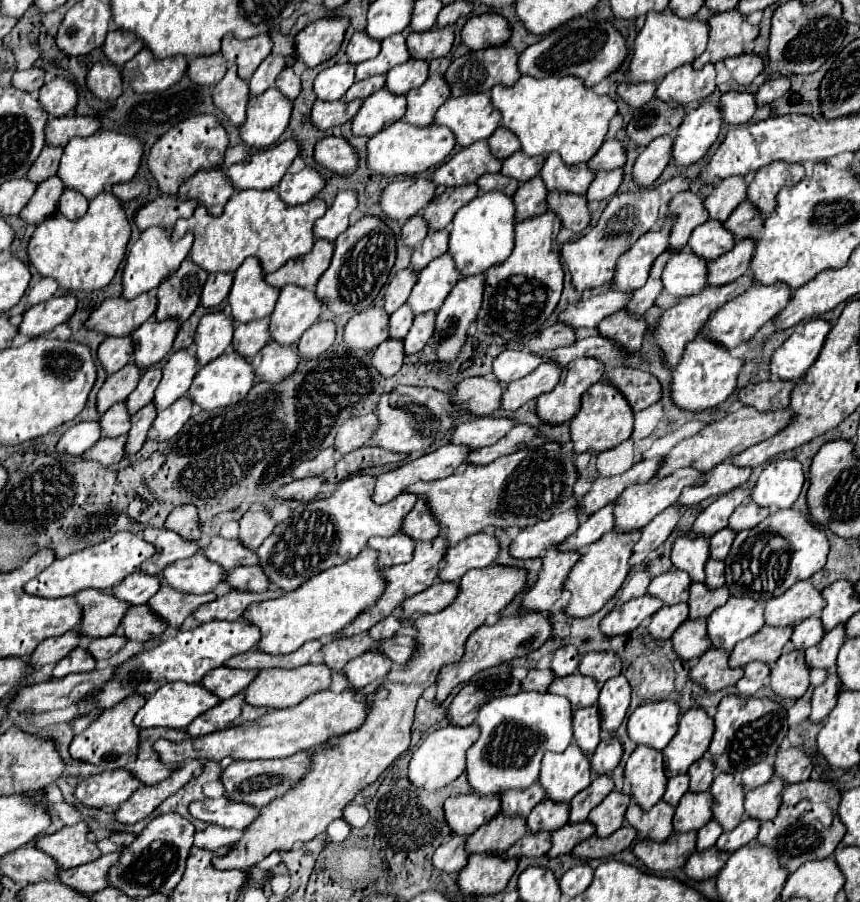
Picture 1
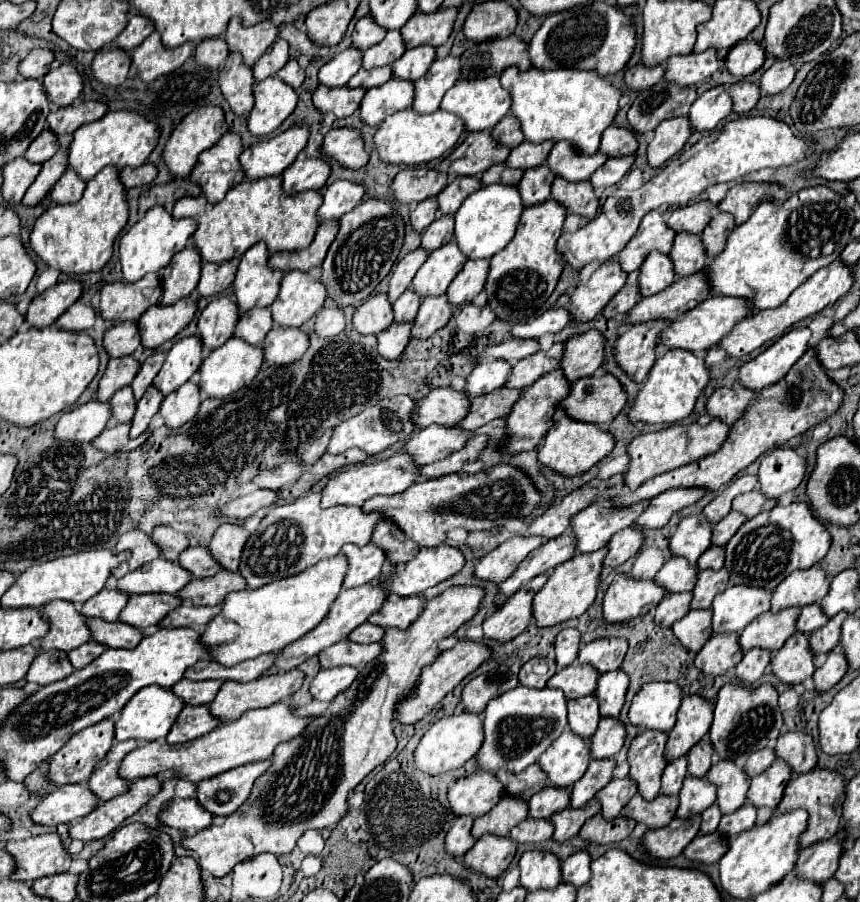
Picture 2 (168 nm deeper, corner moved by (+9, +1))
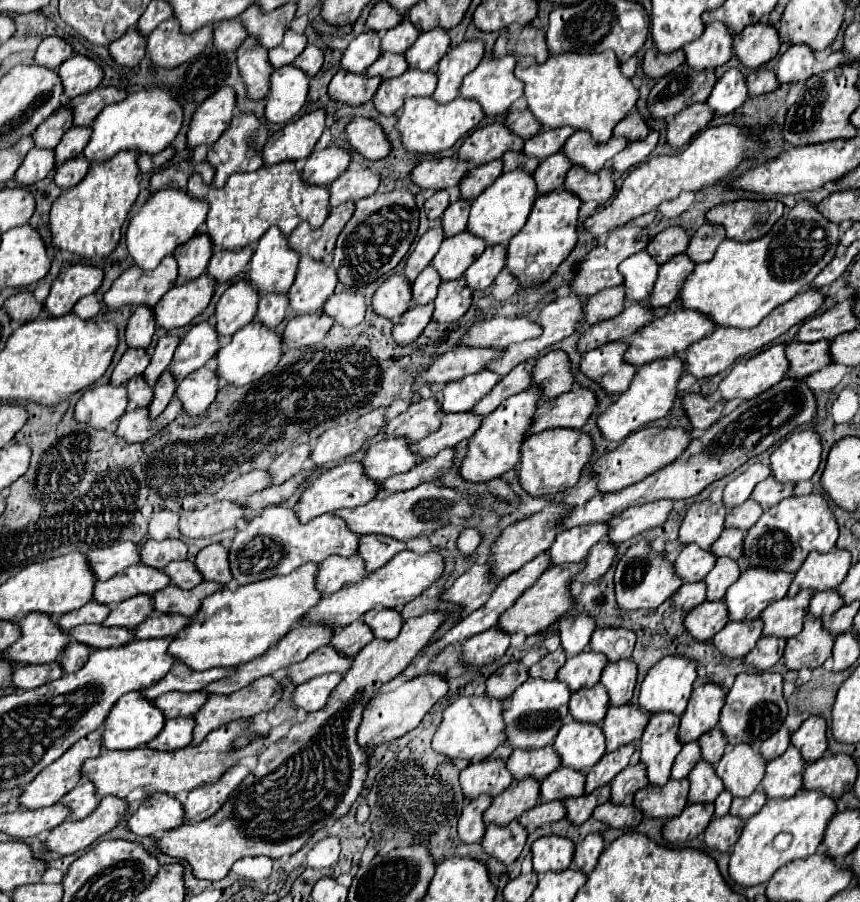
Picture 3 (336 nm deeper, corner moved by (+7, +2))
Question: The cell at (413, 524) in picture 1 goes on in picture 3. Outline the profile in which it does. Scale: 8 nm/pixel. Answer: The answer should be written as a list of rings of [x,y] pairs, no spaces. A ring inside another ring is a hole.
[[[362,535],[358,555],[364,559],[368,571],[376,571],[404,549],[406,549],[404,541],[384,535]]]

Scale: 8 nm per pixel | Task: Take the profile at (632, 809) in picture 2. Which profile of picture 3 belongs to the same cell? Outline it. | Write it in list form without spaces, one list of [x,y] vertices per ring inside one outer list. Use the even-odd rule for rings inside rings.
[[[670,779],[664,787],[652,787],[646,785],[644,789],[636,791],[634,795],[634,807],[642,811],[644,817],[650,819],[672,819],[682,813],[686,807],[688,797],[688,779],[674,781]]]

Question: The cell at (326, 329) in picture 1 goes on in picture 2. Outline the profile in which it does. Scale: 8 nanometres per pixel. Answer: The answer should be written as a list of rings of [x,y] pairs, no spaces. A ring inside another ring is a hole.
[[[324,306],[316,314],[316,334],[318,336],[322,336],[322,338],[338,336],[344,328],[346,328],[346,320],[344,320],[342,308],[338,308],[338,306]]]

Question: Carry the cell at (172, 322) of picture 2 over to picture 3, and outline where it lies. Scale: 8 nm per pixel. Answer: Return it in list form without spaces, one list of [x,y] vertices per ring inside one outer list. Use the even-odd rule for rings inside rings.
[[[200,275],[194,281],[172,287],[152,309],[156,327],[174,331],[186,327],[194,317],[198,317],[210,303],[214,293],[214,283],[208,275]]]

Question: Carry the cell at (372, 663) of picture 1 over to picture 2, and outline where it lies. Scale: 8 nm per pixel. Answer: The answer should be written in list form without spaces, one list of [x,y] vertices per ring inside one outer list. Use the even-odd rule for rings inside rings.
[[[352,666],[320,670],[316,674],[316,678],[310,682],[310,694],[316,700],[332,702],[336,694],[344,692],[354,682],[356,676],[358,676],[358,670]]]

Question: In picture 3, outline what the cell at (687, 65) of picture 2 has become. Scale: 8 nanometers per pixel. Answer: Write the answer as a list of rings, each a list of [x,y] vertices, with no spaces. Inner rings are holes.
[[[716,21],[704,29],[696,43],[688,43],[684,47],[684,55],[690,69],[714,71],[732,57],[732,33],[724,27],[724,23]]]

